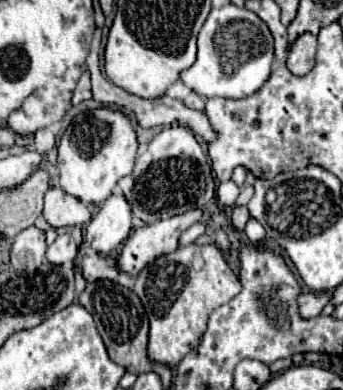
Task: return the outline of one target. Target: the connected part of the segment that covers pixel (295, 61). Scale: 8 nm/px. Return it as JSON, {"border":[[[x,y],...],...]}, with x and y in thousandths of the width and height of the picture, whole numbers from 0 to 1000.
{"border":[[[878,87],[843,123],[837,174],[860,195],[895,190],[918,169],[918,123],[924,123],[924,92],[913,87]]]}

